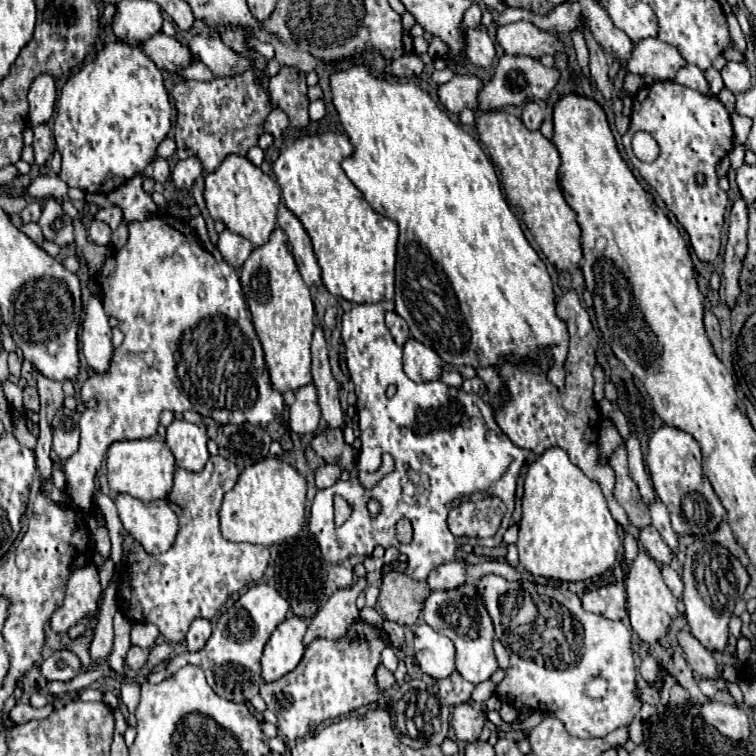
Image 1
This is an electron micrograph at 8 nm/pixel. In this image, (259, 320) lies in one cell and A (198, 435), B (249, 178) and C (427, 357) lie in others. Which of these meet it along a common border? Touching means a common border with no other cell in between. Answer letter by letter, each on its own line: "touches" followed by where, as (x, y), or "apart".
A: apart
B: touches (268, 238)
C: apart

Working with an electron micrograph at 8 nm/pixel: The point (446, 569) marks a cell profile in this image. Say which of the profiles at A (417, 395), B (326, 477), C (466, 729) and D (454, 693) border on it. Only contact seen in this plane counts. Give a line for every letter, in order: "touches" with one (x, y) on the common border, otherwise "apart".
A: touches (439, 564)
B: apart
C: apart
D: apart

